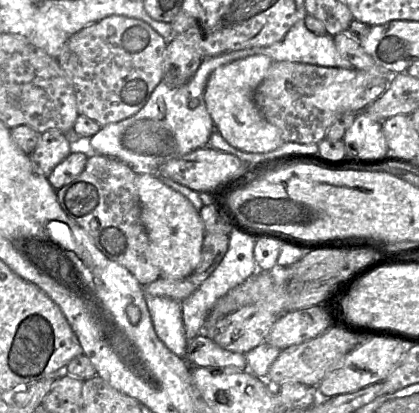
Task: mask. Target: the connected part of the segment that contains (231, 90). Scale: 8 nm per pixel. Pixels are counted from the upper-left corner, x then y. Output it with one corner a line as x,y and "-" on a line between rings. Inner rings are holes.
266,55
237,59
216,68
206,84
204,100
215,130
231,146
247,153
268,153
284,143
279,129
264,118
254,101
254,92
272,63

